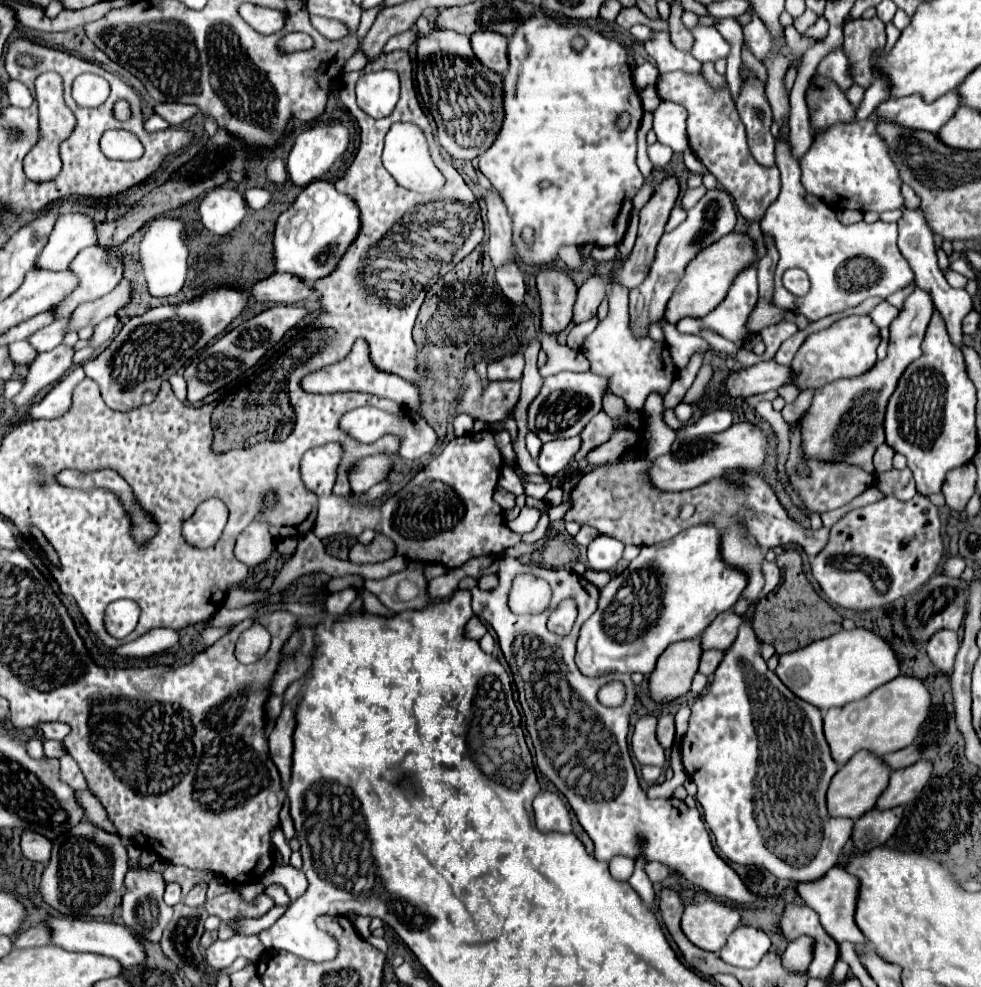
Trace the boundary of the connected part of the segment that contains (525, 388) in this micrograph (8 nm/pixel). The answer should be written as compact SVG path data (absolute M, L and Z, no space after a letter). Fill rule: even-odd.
M540 338L532 340L532 344L528 344L528 348L524 350L524 358L526 358L526 368L524 368L524 376L522 376L522 394L520 394L520 402L516 408L516 422L518 422L518 440L516 444L524 444L524 436L528 432L526 428L526 408L528 404L536 398L540 386L542 386L542 378L538 374L538 366L536 366L536 356L540 350Z

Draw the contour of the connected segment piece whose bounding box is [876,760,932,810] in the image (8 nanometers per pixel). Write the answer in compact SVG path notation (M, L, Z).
M920 760L908 768L892 772L890 784L882 792L882 796L878 798L876 808L888 810L888 808L916 800L920 796L922 788L928 784L928 776L932 776L932 762L930 760Z

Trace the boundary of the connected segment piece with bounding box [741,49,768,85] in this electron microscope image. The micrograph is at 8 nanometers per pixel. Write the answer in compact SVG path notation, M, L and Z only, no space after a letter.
M742 49L741 57L745 69L753 72L765 85L768 75L766 69L763 67L764 65L748 49Z

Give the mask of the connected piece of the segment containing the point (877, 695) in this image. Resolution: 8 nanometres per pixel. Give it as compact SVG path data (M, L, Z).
M906 674L876 688L862 700L850 702L842 708L830 708L824 716L824 734L830 744L832 758L842 766L858 750L870 750L876 756L884 756L910 746L918 738L922 724L928 720L930 708L932 696L924 680L916 680Z

